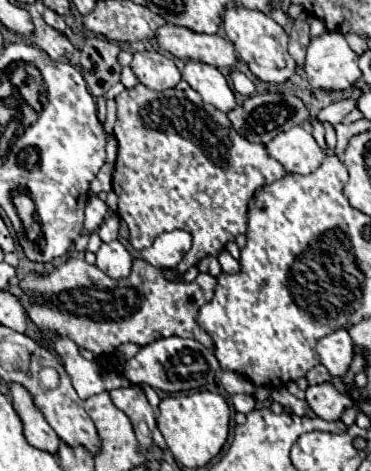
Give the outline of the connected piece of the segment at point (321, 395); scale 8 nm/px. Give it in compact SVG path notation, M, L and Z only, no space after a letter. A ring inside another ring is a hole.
M322 383L306 389L306 401L312 407L312 411L326 419L326 421L336 421L342 417L342 413L352 407L352 399L348 395L340 393L332 383Z

